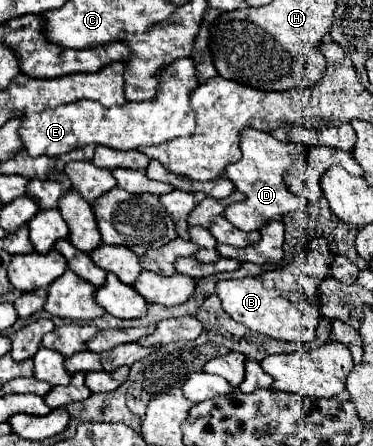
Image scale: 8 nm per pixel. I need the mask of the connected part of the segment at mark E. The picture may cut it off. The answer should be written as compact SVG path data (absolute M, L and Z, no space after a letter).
M176 59L166 69L162 69L158 93L152 101L104 107L90 99L80 99L76 103L44 109L42 113L32 113L22 117L18 135L20 141L32 157L52 155L58 157L72 149L84 147L88 143L108 145L112 149L136 149L142 145L158 145L182 135L192 135L196 127L194 109L190 107L190 91L198 87L194 61Z

